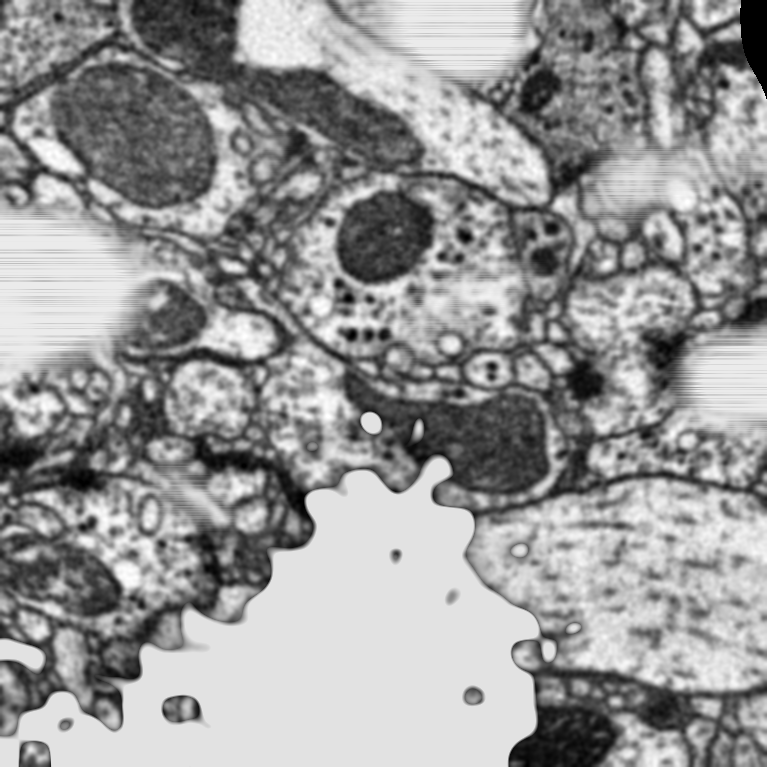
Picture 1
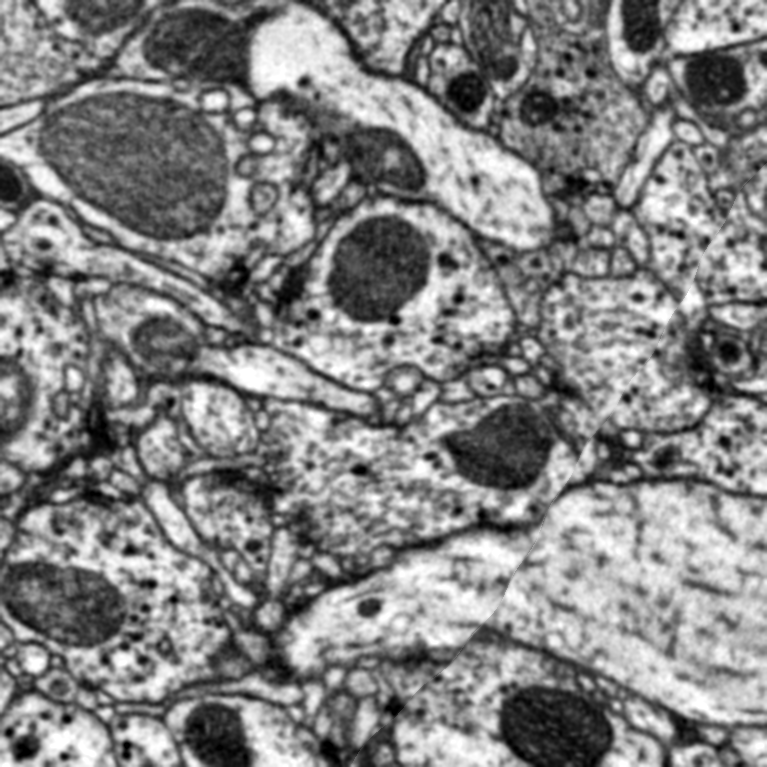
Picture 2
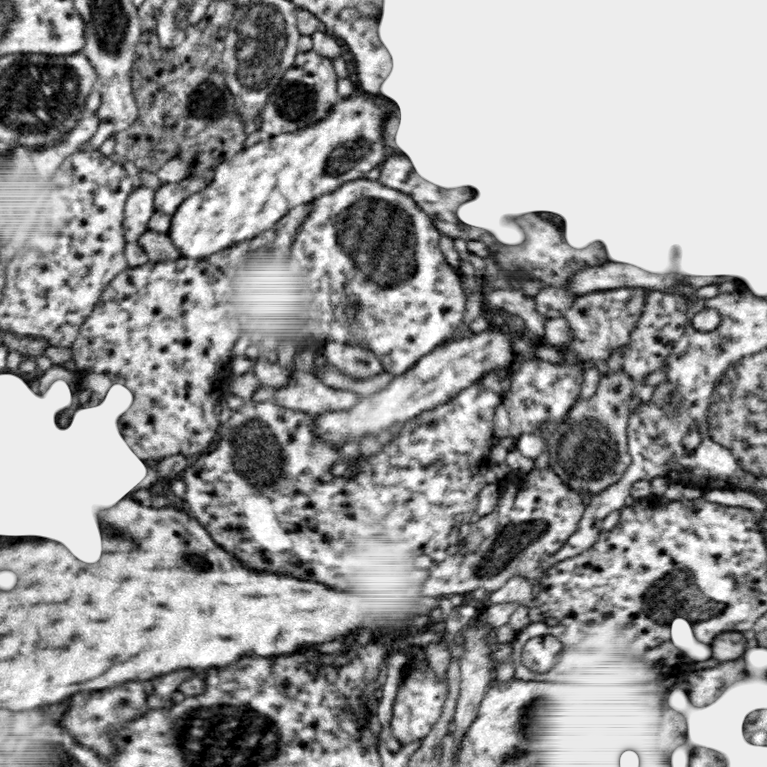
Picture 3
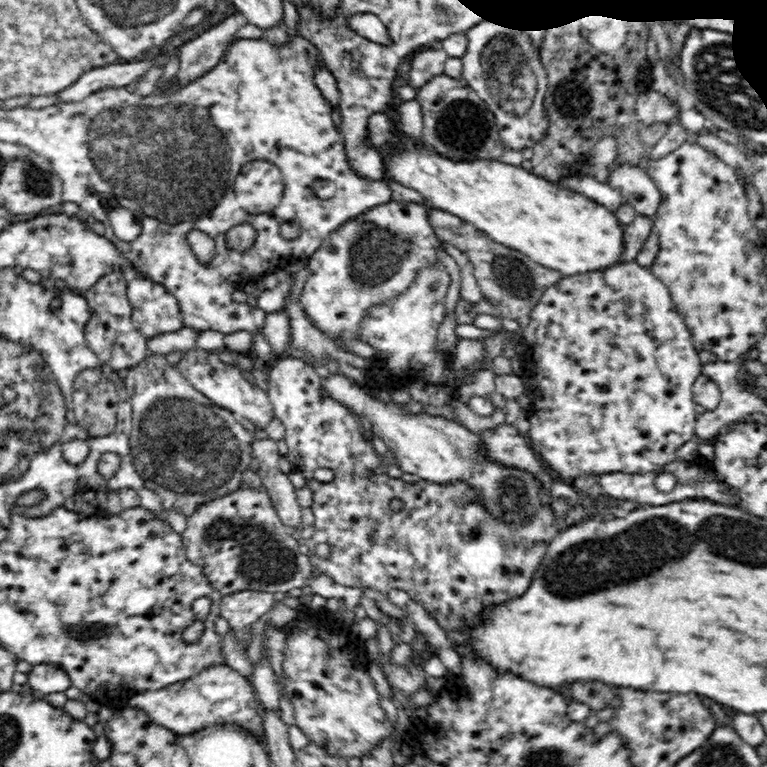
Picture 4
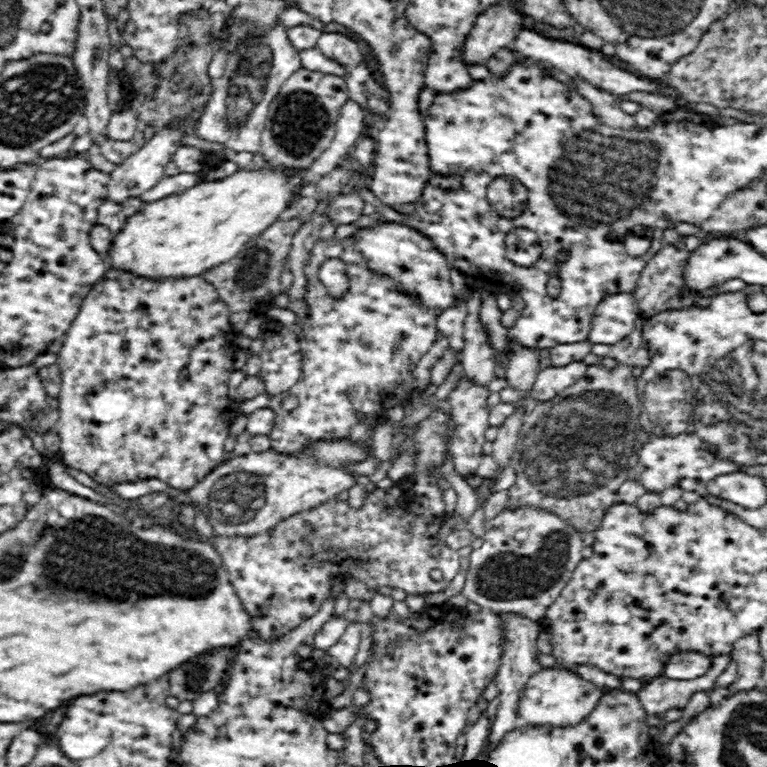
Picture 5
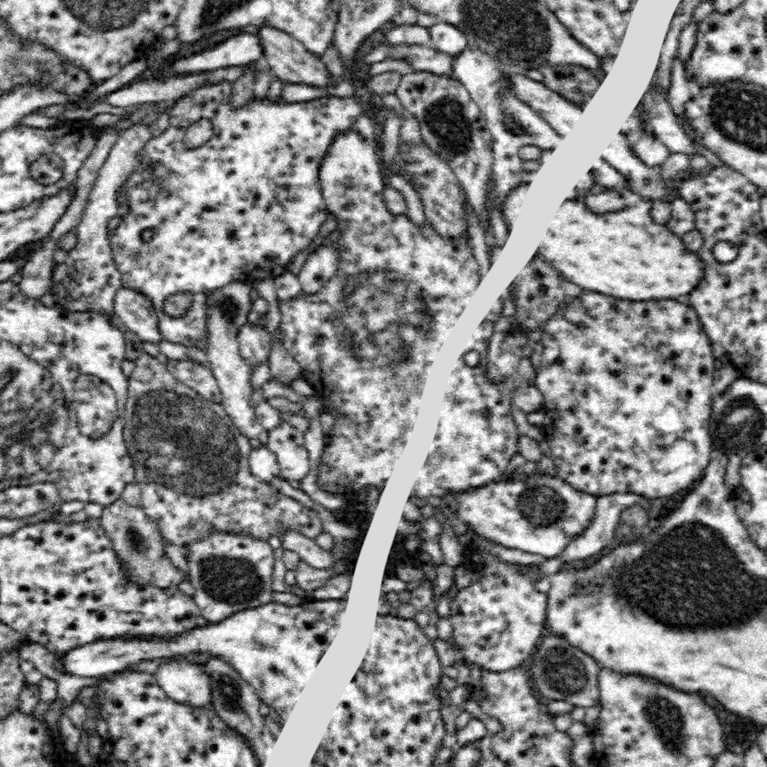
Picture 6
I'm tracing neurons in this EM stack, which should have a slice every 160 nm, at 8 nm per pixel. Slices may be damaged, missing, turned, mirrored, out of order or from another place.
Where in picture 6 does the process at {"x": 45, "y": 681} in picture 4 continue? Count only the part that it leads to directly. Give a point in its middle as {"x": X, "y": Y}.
{"x": 374, "y": 703}

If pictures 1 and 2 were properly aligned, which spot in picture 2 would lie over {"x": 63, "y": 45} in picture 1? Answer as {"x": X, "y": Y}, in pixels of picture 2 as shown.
{"x": 48, "y": 71}

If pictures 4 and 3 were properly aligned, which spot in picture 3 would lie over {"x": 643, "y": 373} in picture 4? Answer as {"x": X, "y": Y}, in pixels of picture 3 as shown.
{"x": 120, "y": 369}

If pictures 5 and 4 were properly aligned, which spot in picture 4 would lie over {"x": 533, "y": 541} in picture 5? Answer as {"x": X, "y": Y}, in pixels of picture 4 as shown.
{"x": 232, "y": 543}

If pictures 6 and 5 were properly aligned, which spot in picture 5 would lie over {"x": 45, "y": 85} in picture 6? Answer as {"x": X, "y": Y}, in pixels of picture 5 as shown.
{"x": 716, "y": 87}

